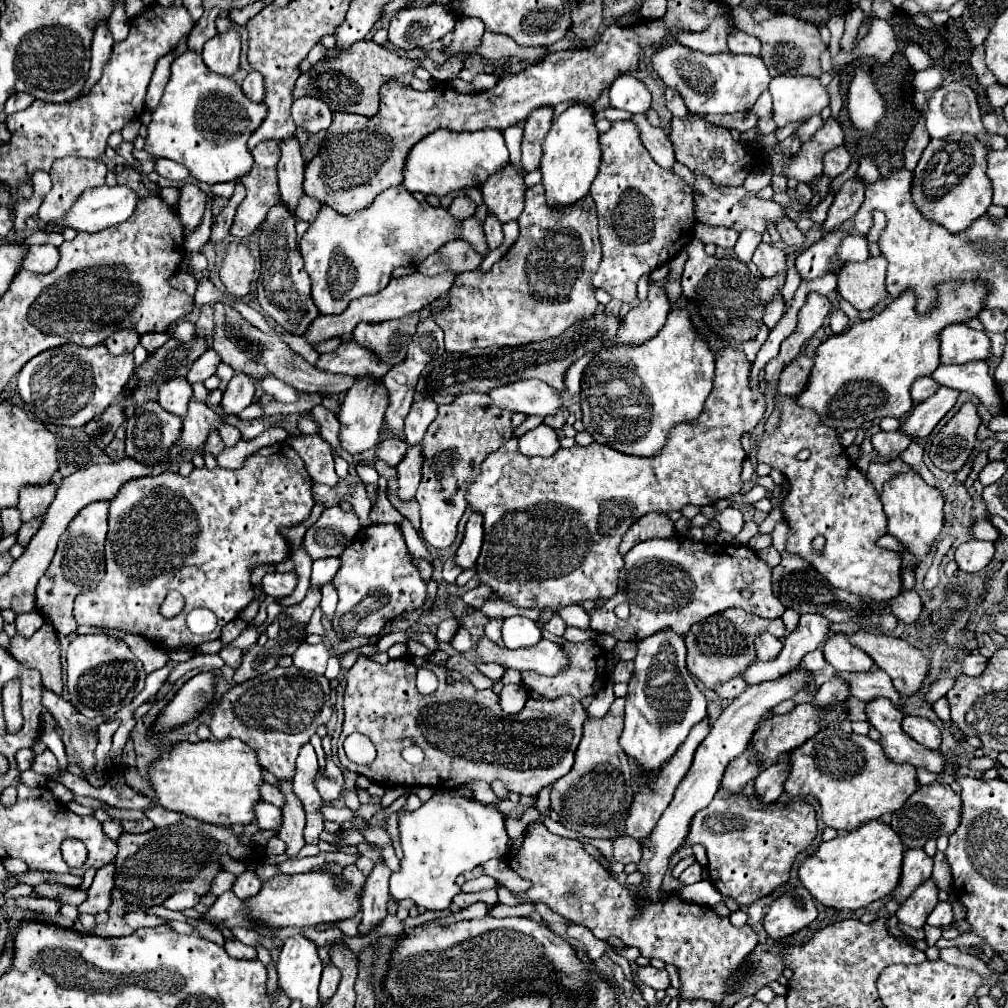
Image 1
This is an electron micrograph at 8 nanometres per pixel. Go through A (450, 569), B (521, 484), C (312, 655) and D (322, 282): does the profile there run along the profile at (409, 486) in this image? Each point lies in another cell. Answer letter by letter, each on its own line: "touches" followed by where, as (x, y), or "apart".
A: apart
B: apart
C: apart
D: apart

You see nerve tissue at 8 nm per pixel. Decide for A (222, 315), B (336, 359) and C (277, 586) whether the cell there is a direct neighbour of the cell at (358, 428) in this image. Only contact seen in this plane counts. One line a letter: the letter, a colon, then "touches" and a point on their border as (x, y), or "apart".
A: touches (351, 385)
B: touches (369, 376)
C: apart

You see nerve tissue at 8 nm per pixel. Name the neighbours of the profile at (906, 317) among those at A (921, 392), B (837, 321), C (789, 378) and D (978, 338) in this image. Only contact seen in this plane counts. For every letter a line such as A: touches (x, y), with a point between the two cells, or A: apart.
A: touches (912, 384)
B: touches (840, 332)
C: touches (806, 380)
D: touches (938, 338)

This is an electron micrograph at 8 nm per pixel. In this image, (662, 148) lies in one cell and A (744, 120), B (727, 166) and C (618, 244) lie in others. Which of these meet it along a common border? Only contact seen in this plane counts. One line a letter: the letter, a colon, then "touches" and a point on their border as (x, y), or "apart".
A: apart
B: touches (672, 147)
C: touches (646, 148)

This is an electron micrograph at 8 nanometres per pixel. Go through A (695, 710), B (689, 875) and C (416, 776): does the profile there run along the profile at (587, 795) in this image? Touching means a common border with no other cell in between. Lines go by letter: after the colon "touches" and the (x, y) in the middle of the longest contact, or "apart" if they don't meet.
A: touches (621, 733)
B: apart
C: touches (574, 754)

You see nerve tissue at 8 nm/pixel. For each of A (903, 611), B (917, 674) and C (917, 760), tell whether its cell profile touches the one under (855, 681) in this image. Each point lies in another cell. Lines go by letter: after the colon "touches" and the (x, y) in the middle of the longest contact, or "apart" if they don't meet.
A: apart
B: touches (890, 680)
C: touches (889, 700)

